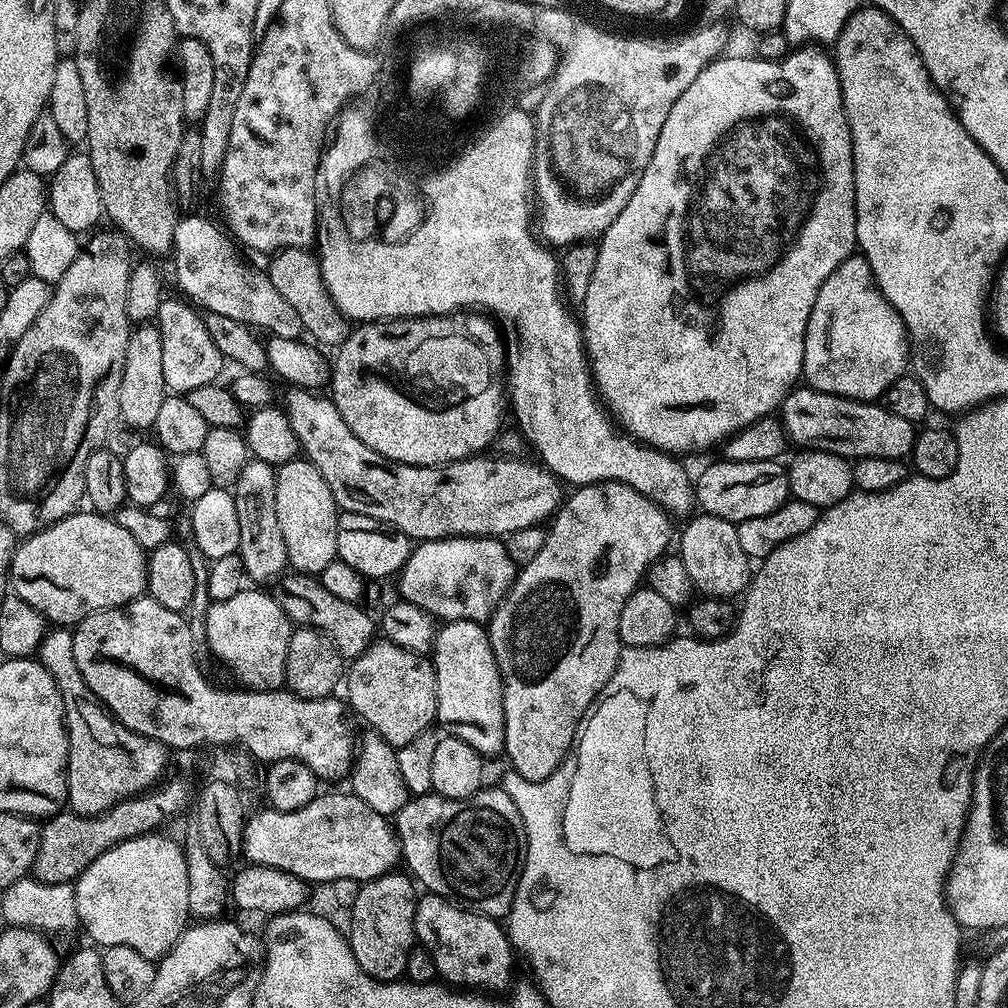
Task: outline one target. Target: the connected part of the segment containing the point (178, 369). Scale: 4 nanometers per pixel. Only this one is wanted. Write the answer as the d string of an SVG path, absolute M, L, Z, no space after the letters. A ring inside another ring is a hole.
M165 298L158 306L158 314L154 321L162 334L162 378L166 378L168 392L187 394L190 390L198 390L198 386L206 386L217 379L216 376L226 367L226 361L214 346L214 338L210 338L210 330L206 330L204 317L191 303Z

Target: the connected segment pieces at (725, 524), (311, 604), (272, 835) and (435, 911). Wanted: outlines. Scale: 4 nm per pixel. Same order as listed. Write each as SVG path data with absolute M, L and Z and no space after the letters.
M707 514L693 515L685 524L688 525L684 533L678 536L678 554L686 566L686 574L690 574L693 589L704 598L739 597L750 583L750 561L738 542L736 525L726 518Z
M293 571L292 576L288 575L284 574L279 577L278 599L282 610L293 625L301 628L319 628L326 638L330 638L330 642L345 661L351 662L361 656L377 635L377 621L371 620L363 612L360 604L342 602L342 598L330 594L330 590L326 590L326 586L322 586L322 582L315 575L298 571Z
M321 791L310 802L306 802L306 806L289 812L279 812L271 806L265 809L265 812L260 812L257 816L249 815L244 826L242 856L248 864L274 866L313 885L327 885L338 878L354 878L361 882L373 880L393 871L397 867L396 863L401 863L400 838L389 817L378 814L378 810L370 810L370 806L366 806L362 798L353 796L351 791Z
M424 894L416 901L414 926L416 940L430 954L430 958L434 958L437 973L449 985L483 990L488 994L509 987L514 949L499 919L471 911L444 896Z

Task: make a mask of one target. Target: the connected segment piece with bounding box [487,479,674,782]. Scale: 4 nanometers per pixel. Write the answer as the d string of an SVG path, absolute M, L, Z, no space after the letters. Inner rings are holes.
M601 480L594 484L586 484L575 489L572 497L561 503L554 519L551 521L552 528L547 529L545 544L526 562L516 573L516 579L512 581L503 600L496 607L496 611L490 617L487 625L488 637L494 650L494 658L498 662L500 677L504 683L504 735L503 755L508 756L511 771L517 772L523 780L530 782L542 782L548 780L554 770L558 770L565 760L569 759L570 753L575 745L577 735L582 727L582 721L587 717L591 707L596 703L599 695L603 692L606 682L614 674L614 670L620 661L622 645L620 643L620 631L618 630L618 618L622 614L622 606L626 606L626 598L634 594L641 587L646 573L652 567L652 563L660 559L669 551L668 543L673 543L672 524L668 513L660 509L650 498L638 494L630 486L626 486L621 480Z

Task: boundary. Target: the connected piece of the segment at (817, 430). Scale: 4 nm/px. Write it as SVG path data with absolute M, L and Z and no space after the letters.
M797 386L788 393L782 405L783 412L784 429L797 449L838 454L849 462L862 458L904 460L911 457L918 431L913 421L890 414L883 403L851 400L807 386Z

